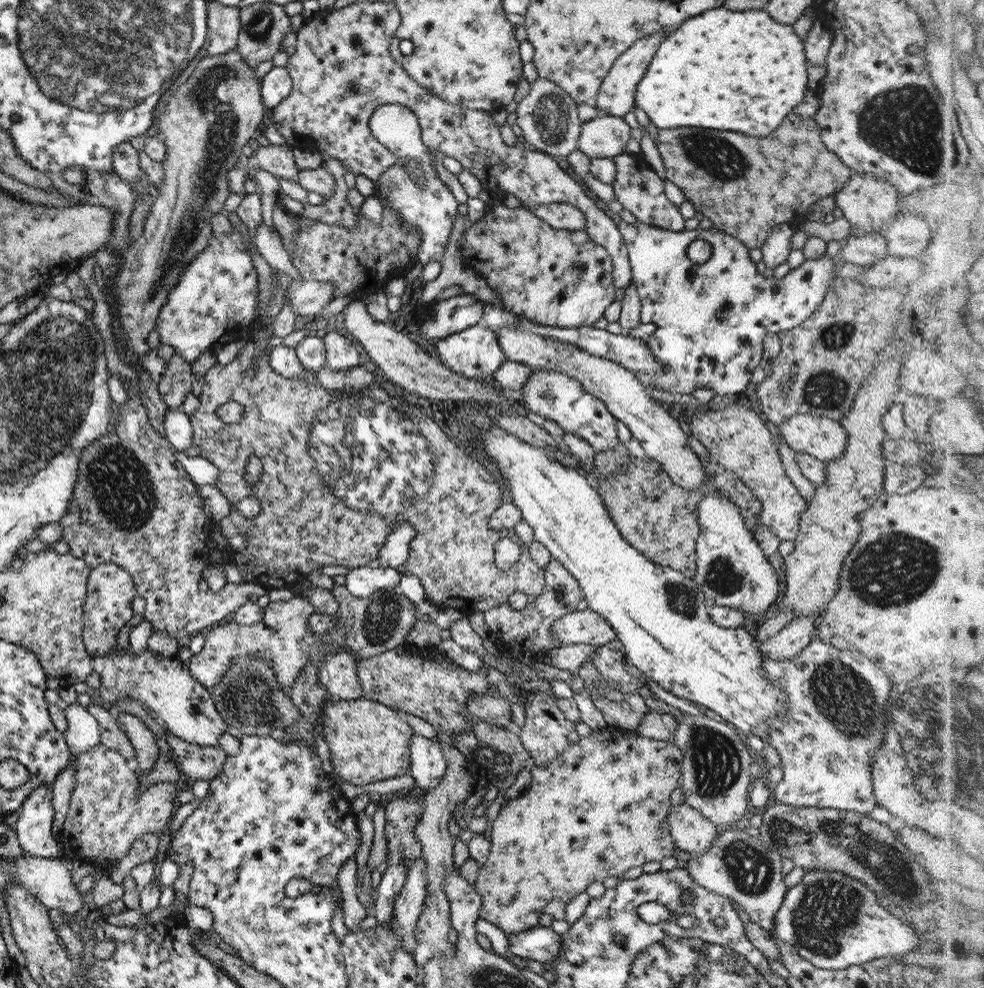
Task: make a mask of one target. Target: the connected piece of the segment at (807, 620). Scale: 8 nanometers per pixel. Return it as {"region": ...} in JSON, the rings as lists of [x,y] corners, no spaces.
{"region":[[[811,616],[796,617],[786,623],[777,634],[759,642],[760,654],[771,660],[787,660],[805,648],[817,635],[816,619]]]}

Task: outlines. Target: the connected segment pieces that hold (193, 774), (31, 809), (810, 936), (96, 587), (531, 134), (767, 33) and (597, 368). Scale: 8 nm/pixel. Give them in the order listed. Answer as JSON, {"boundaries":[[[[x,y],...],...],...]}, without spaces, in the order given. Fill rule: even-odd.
{"boundaries":[[[[162,723],[160,727],[163,729],[164,740],[168,744],[172,760],[179,771],[183,771],[195,781],[203,782],[211,782],[219,774],[227,757],[219,746],[202,747],[191,744],[172,735]]],[[[52,784],[37,786],[18,810],[15,838],[25,855],[54,859],[61,854],[60,844],[50,832],[51,788]]],[[[806,871],[795,886],[786,889],[774,918],[772,936],[823,970],[913,958],[915,946],[919,944],[909,925],[902,924],[875,902],[873,891],[862,882],[835,871]]],[[[102,563],[90,570],[82,604],[82,645],[90,658],[106,654],[117,644],[117,632],[132,617],[130,604],[135,596],[132,578],[119,566]]],[[[536,78],[529,83],[527,95],[516,104],[515,124],[521,128],[524,146],[551,157],[566,156],[578,148],[578,136],[581,123],[577,117],[575,101],[556,84]]],[[[717,7],[706,10],[701,14],[697,14],[695,18],[684,20],[679,28],[671,31],[661,41],[655,56],[651,57],[651,62],[647,65],[646,71],[643,73],[641,80],[637,83],[635,89],[634,106],[643,110],[649,118],[649,122],[657,128],[679,128],[679,126],[699,126],[699,128],[711,128],[711,130],[729,130],[729,132],[741,132],[741,134],[749,134],[749,136],[763,136],[769,134],[771,130],[775,130],[781,120],[793,110],[793,106],[797,106],[803,98],[805,88],[807,88],[807,78],[805,78],[805,56],[803,56],[803,45],[799,42],[799,37],[793,34],[792,27],[777,24],[777,21],[769,18],[765,10],[745,10],[732,11],[725,7]]],[[[499,328],[495,331],[495,337],[507,361],[527,366],[531,370],[557,372],[557,374],[566,374],[574,378],[584,391],[604,402],[611,416],[625,424],[631,437],[637,439],[646,456],[660,464],[671,482],[687,490],[704,490],[708,476],[698,456],[687,446],[685,432],[681,430],[677,420],[669,412],[668,405],[646,394],[644,387],[635,379],[631,371],[605,358],[579,350],[577,345],[535,336],[529,332],[515,330],[515,328]]]]}

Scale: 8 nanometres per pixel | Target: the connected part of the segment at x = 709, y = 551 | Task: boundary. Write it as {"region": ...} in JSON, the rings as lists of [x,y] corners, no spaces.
{"region":[[[709,489],[704,492],[697,503],[696,520],[699,532],[695,541],[696,572],[692,580],[707,600],[713,600],[717,606],[740,610],[747,624],[756,625],[761,622],[757,616],[763,616],[767,606],[771,606],[771,602],[777,598],[779,582],[777,582],[777,574],[767,561],[767,557],[763,555],[757,541],[753,539],[752,532],[745,526],[738,508],[728,500],[730,498]]]}

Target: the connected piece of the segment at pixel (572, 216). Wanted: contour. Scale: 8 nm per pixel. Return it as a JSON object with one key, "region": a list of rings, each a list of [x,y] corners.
{"region":[[[540,204],[530,207],[529,211],[555,230],[584,230],[584,214],[569,204]]]}

